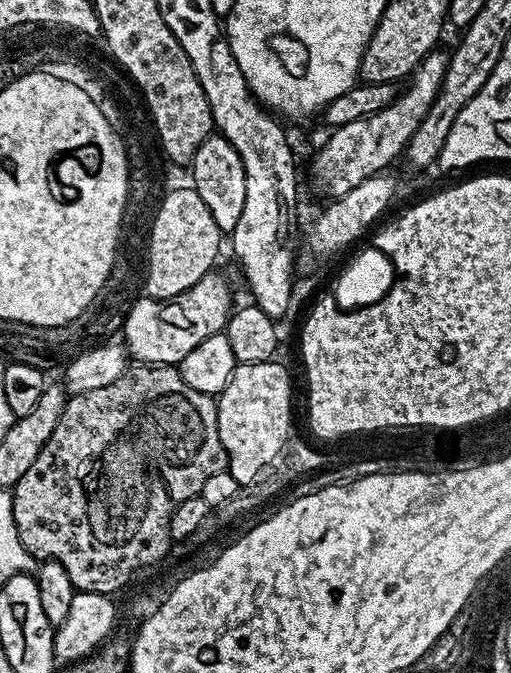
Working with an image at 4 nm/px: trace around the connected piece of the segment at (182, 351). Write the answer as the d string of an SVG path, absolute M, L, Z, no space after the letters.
M213 270L207 272L190 290L175 296L171 302L151 298L136 299L130 314L124 319L122 343L133 361L178 366L182 358L194 350L194 346L206 338L223 333L233 311L234 303L232 292L228 289L228 280L219 270Z

